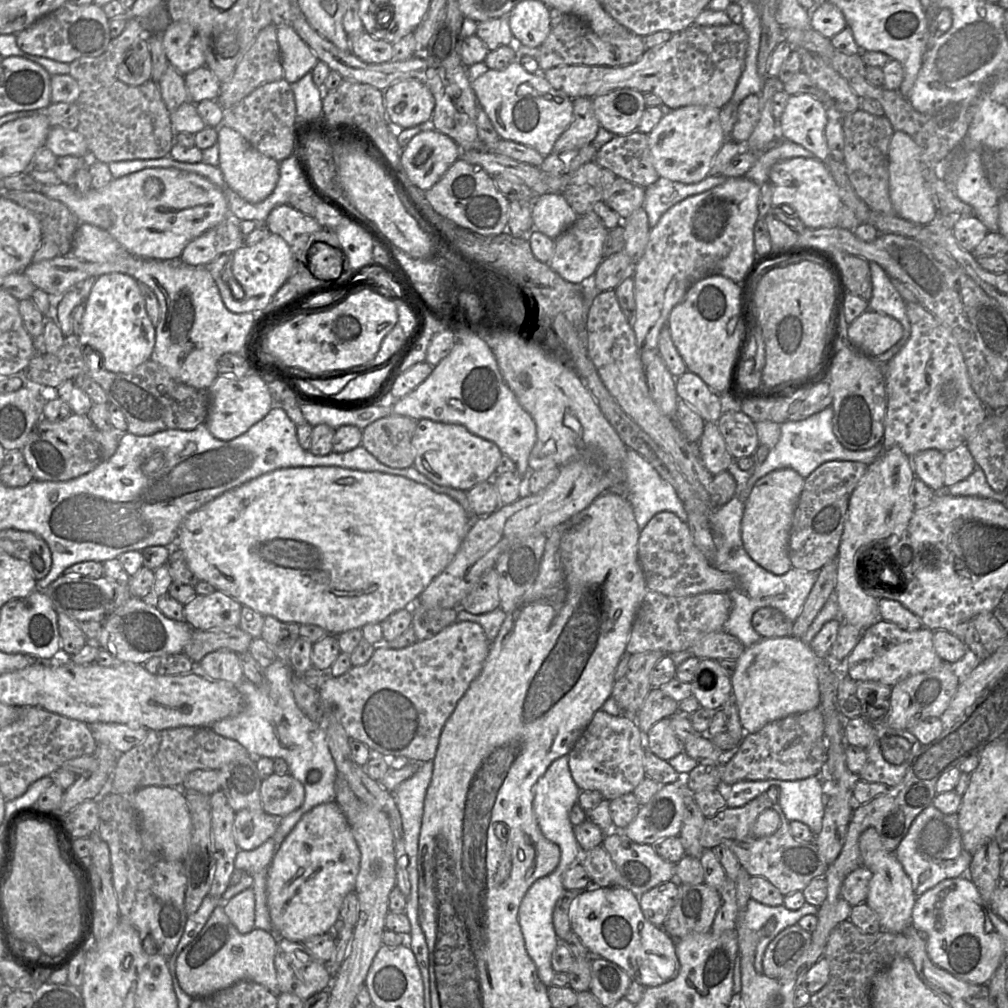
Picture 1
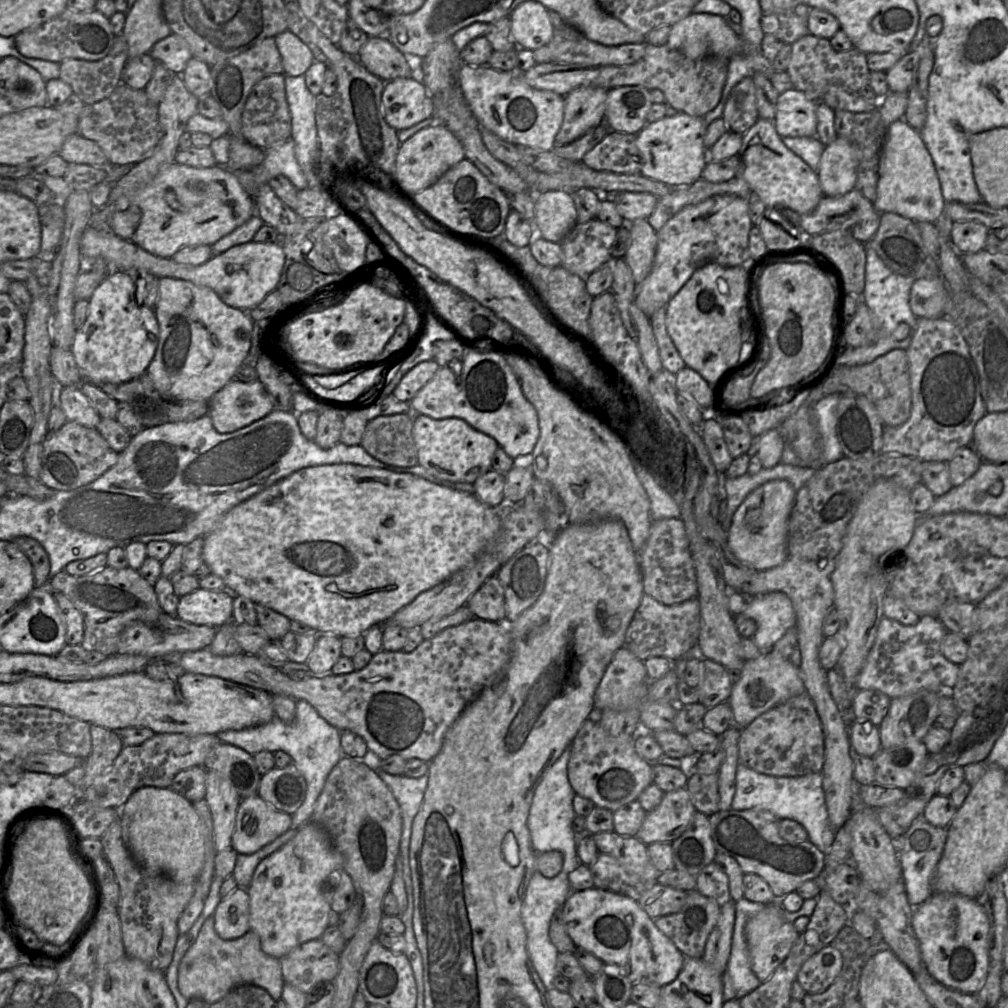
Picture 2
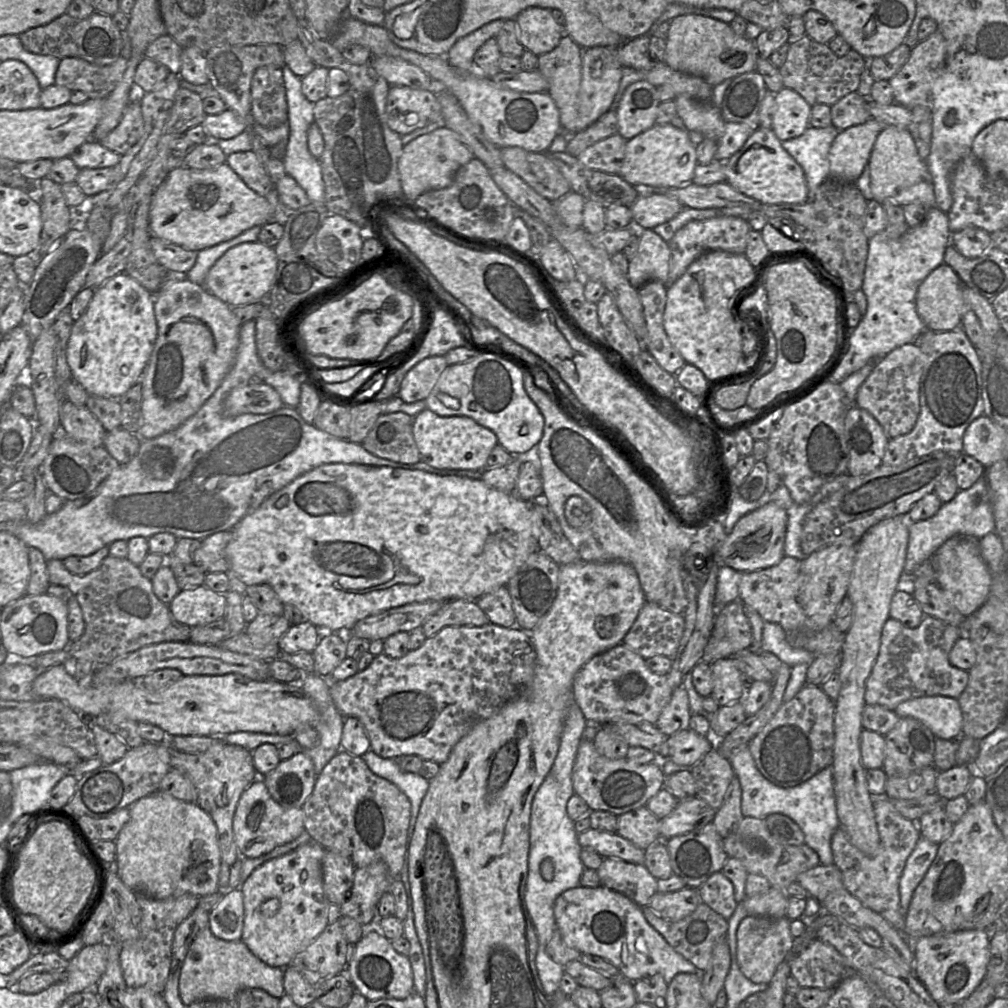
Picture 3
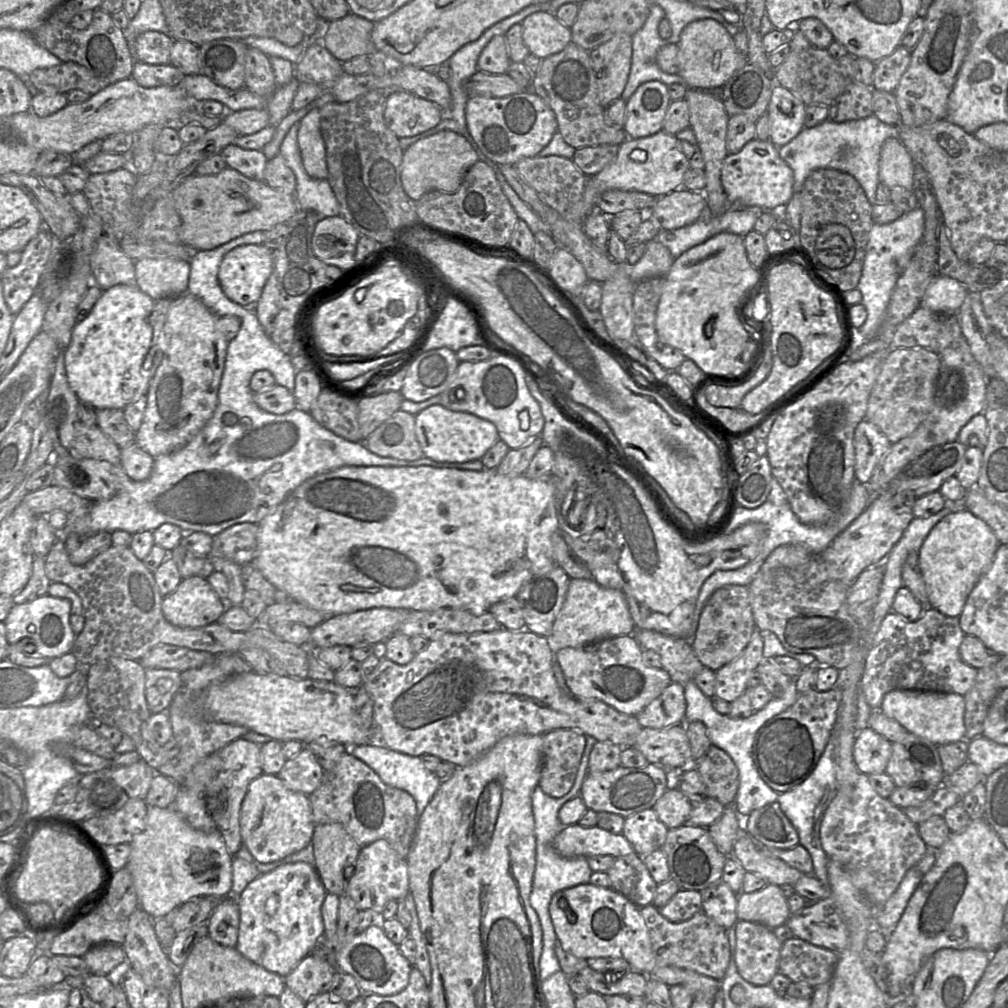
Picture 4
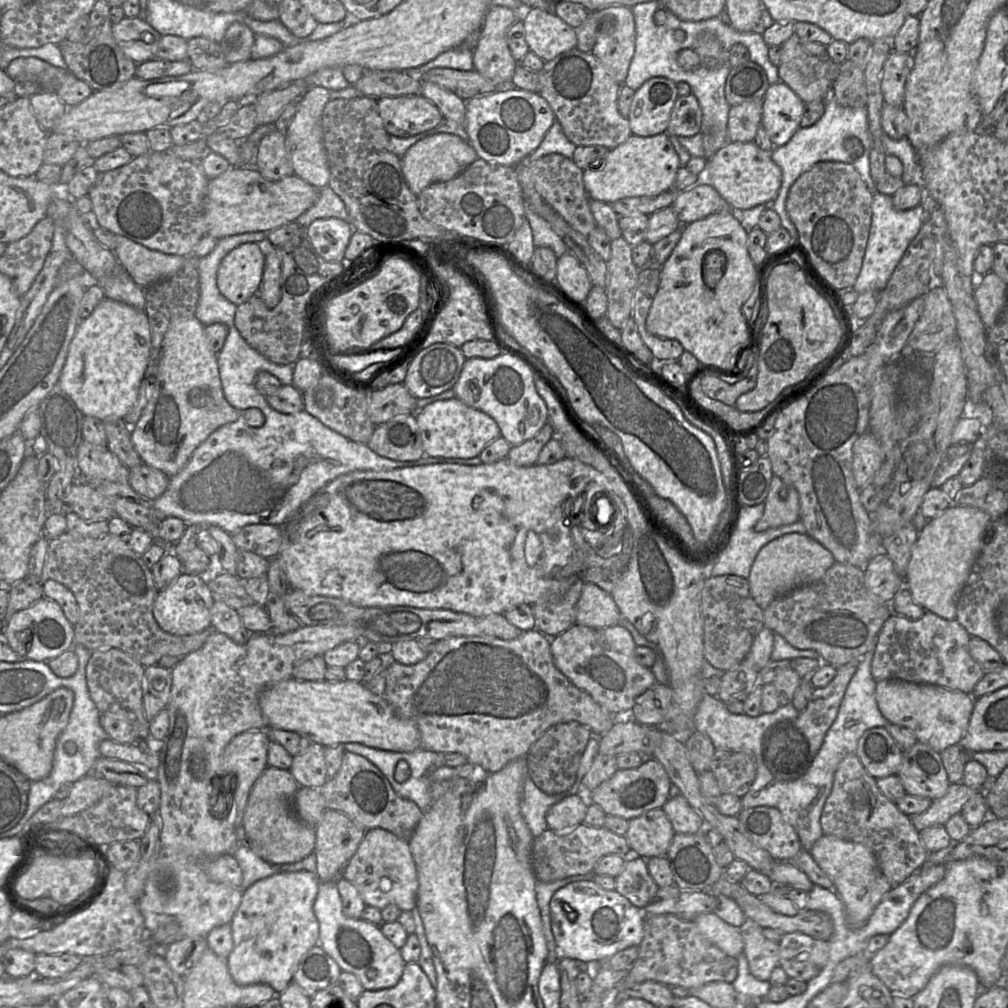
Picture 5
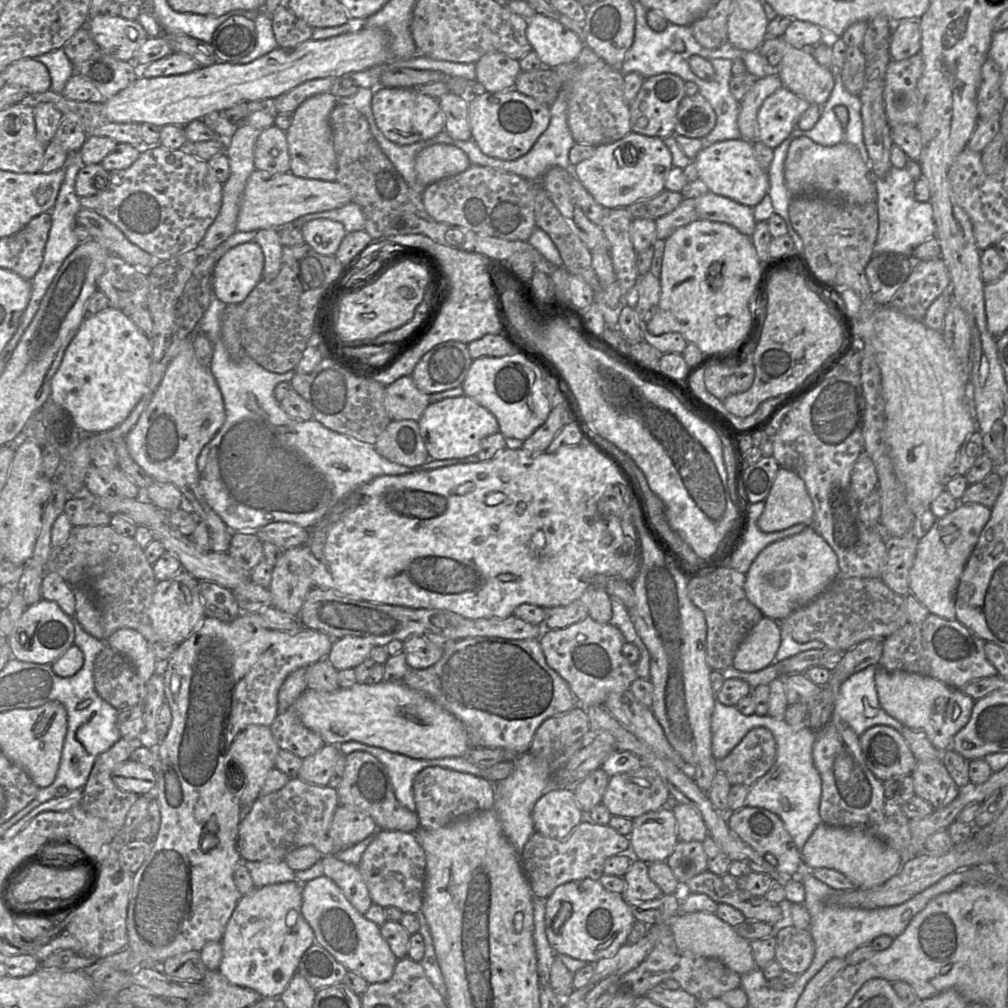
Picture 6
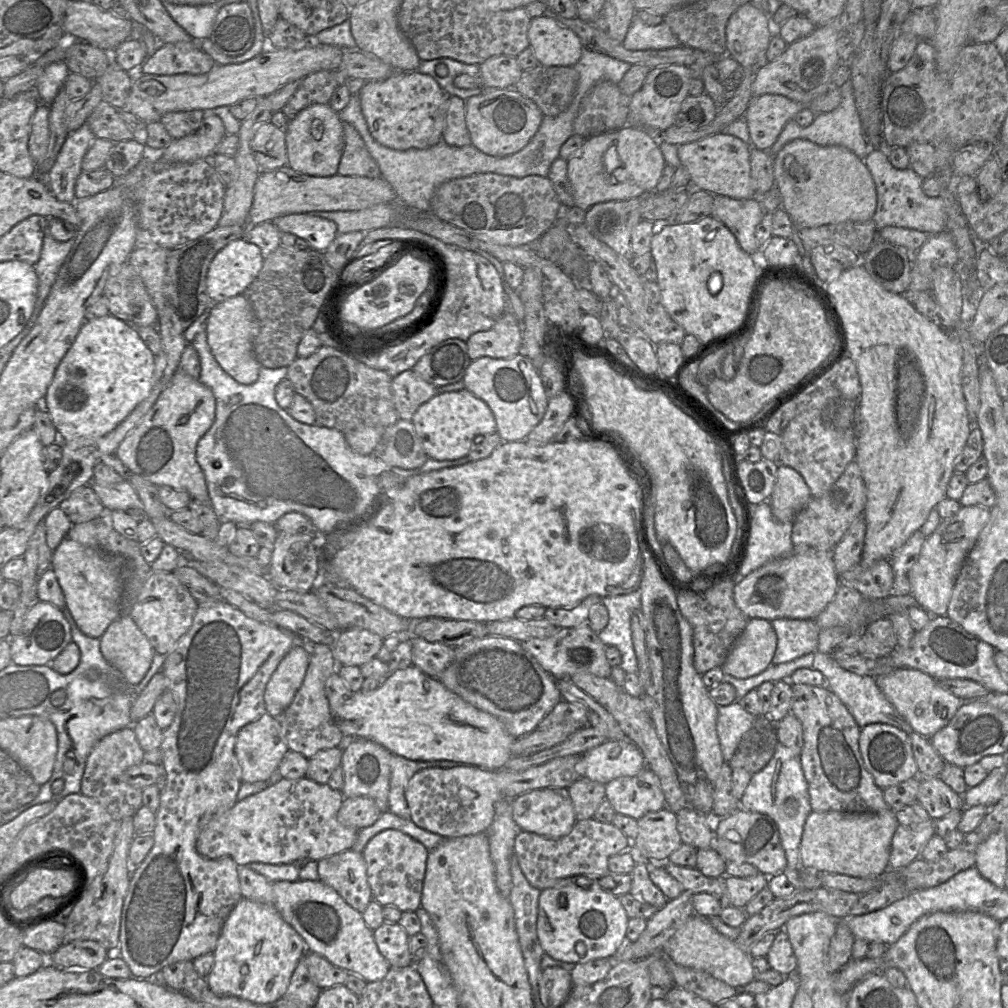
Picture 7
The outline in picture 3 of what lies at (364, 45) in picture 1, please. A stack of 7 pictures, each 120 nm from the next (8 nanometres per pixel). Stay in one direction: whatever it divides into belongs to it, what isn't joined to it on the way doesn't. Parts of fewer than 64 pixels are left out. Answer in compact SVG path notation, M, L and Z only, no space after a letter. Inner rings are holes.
M374 56L370 65L391 86L406 86L427 90L435 95L445 90L444 85L433 80L427 73L414 64L391 56Z

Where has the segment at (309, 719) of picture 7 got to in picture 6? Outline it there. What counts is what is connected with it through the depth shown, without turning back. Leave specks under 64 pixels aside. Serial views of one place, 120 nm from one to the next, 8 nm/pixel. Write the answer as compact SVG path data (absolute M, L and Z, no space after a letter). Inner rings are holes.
M293 706L279 713L270 729L280 749L301 759L316 753L325 745L320 735L304 726Z

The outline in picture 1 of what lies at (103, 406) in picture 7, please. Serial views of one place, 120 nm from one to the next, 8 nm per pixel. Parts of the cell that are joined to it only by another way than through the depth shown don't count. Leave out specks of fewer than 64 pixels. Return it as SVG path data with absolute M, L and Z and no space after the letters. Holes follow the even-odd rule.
M119 272L97 277L83 305L82 330L76 339L81 346L90 346L100 353L104 369L129 373L150 359L155 346L155 327L134 277Z

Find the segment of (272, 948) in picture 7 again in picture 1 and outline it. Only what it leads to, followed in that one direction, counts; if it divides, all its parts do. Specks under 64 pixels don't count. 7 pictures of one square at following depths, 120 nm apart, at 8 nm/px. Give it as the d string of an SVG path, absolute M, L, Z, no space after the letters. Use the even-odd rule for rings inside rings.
M336 801L326 802L306 812L274 854L267 869L266 903L272 933L278 939L303 942L309 937L333 931L340 918L344 898L355 891L361 854L346 816Z

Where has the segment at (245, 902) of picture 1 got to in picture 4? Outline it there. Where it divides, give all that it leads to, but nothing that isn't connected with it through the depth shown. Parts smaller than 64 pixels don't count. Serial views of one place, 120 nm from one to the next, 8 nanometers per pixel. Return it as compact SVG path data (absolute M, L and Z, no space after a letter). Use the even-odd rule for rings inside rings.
M230 895L216 903L208 921L208 936L215 942L235 947L238 940L240 922L237 897Z

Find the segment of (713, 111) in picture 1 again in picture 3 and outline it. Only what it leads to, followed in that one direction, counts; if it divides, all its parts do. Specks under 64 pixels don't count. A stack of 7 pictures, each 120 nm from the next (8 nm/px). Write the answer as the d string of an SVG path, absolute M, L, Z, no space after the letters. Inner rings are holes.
M671 123L655 124L626 142L625 158L618 175L631 185L647 185L656 188L676 188L692 183L697 166L696 146L691 142L689 131L678 129Z

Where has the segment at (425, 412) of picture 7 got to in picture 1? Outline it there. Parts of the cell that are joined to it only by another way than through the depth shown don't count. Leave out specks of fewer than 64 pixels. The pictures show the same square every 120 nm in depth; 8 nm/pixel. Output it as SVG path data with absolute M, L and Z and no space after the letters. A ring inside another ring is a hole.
M429 419L416 421L412 437L413 466L432 482L467 491L473 486L492 480L502 456L496 444L469 432L459 424L435 422Z

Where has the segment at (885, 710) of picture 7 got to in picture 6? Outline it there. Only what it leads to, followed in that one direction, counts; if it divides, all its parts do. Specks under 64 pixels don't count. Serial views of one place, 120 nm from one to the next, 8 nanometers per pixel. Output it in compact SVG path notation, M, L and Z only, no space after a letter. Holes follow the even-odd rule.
M877 665L853 674L845 680L834 702L833 718L847 724L859 737L869 728L886 725L900 734L905 727L880 706L875 684Z

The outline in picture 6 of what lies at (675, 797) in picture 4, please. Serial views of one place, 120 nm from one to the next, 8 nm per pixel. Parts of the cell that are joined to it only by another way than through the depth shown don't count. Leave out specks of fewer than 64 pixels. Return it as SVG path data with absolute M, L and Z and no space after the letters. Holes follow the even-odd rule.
M675 803L670 807L676 819L676 831L679 841L703 842L708 830L699 812L688 804Z

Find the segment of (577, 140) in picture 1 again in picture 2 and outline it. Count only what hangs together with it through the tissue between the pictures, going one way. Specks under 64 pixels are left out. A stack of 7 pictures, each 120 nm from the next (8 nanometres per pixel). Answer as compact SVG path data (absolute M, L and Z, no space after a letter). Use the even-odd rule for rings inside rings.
M585 86L564 97L564 119L555 138L556 146L569 144L605 123L608 91Z

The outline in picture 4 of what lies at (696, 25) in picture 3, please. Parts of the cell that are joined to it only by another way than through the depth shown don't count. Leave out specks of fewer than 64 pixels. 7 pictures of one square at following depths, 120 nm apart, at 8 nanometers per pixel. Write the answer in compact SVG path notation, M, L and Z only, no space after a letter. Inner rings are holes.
M701 19L689 23L681 32L679 48L680 75L688 89L722 89L731 76L748 61L741 54L725 27L713 19Z

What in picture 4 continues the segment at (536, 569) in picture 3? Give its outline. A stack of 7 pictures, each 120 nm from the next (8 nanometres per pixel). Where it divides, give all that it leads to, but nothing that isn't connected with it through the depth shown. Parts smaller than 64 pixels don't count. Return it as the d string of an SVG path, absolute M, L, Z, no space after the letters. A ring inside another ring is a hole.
M555 565L522 585L515 597L521 604L527 630L544 637L552 633L570 579L560 566Z

